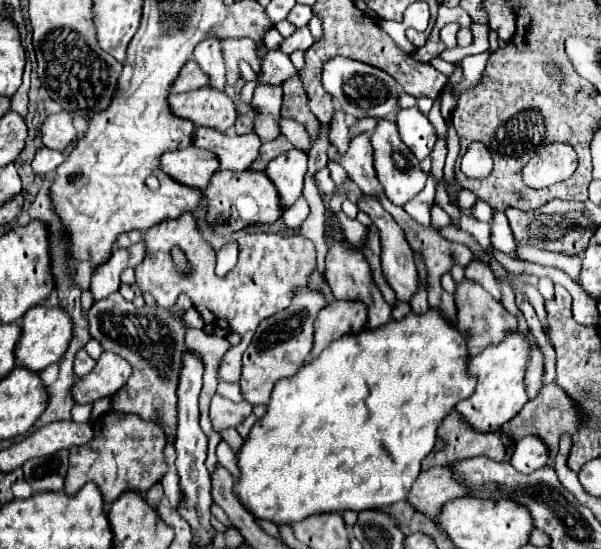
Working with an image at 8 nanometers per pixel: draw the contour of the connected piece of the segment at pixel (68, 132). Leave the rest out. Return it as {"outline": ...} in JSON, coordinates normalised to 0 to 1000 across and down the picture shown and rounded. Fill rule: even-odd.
{"outline":[[[103,202],[93,209],[80,209],[70,224],[70,260],[80,271],[106,275],[116,257],[126,253],[126,235],[120,228],[120,209]]]}

